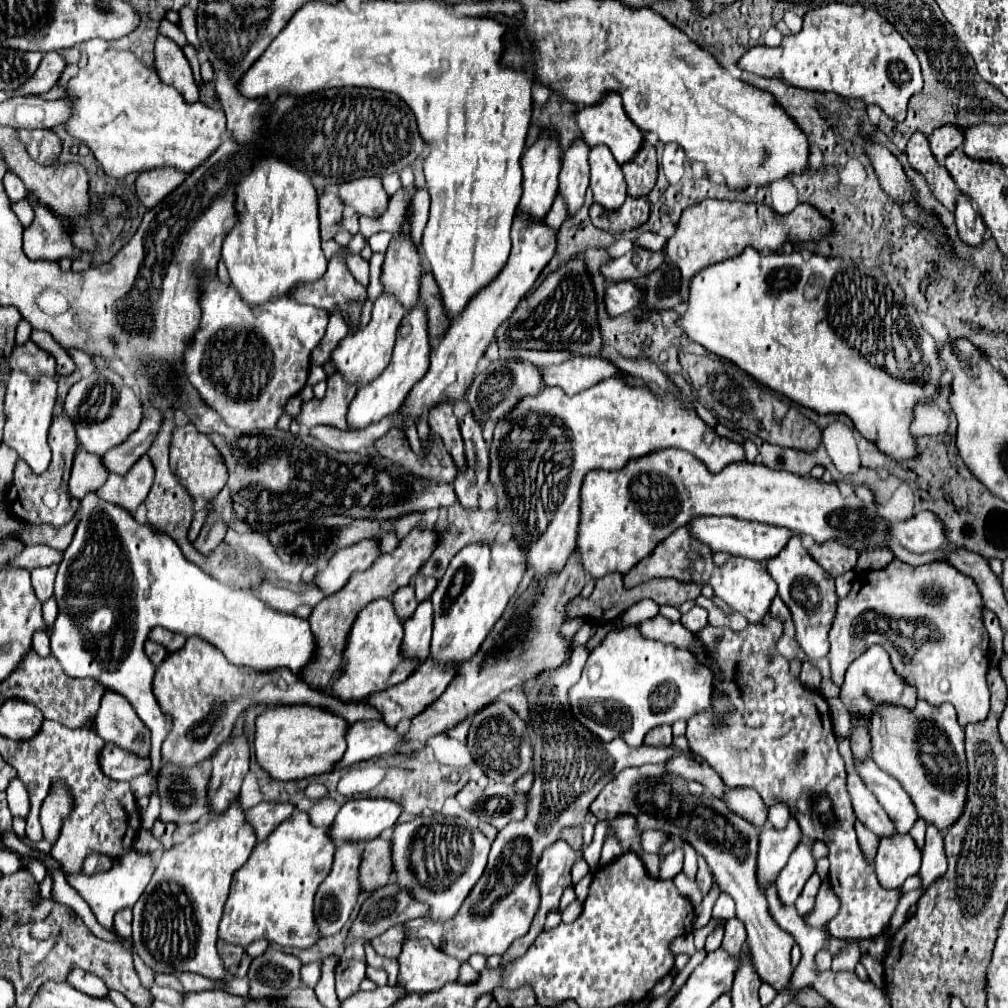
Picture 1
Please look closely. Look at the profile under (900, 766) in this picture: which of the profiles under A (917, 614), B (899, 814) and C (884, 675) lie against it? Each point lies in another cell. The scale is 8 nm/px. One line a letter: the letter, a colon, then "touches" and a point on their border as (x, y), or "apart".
A: touches (940, 705)
B: touches (899, 783)
C: touches (892, 705)

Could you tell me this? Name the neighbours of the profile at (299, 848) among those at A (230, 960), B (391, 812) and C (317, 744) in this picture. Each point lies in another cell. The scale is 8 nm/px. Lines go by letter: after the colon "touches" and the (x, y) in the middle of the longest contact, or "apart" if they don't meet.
A: touches (232, 943)
B: touches (331, 836)
C: apart

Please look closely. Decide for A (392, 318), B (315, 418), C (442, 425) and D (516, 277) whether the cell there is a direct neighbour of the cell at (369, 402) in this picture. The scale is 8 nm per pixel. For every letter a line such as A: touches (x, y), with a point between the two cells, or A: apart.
A: touches (391, 354)
B: touches (348, 409)
C: apart
D: touches (416, 383)

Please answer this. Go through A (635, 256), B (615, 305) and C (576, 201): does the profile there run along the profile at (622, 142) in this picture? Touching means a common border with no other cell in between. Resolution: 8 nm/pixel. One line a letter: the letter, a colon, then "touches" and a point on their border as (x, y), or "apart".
A: apart
B: apart
C: touches (586, 141)

